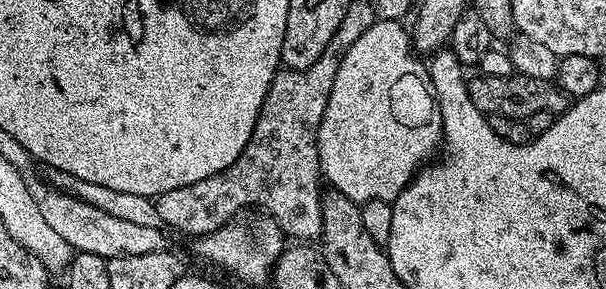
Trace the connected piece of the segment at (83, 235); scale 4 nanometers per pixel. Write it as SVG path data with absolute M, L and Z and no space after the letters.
M33 179L29 183L30 194L34 194L34 202L38 202L38 208L42 210L42 218L46 218L46 222L62 238L66 238L68 245L76 252L111 258L165 251L163 236L165 233L160 228L137 226L134 222L114 218L113 215L98 210L98 206L90 206L90 202L82 202L78 197L71 196L69 192L64 192L61 188L53 188L43 179L40 180Z

